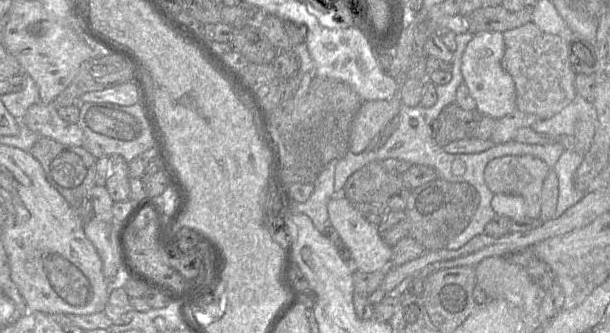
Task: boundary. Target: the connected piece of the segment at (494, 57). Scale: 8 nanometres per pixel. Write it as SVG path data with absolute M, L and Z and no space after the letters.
M481 31L474 34L462 55L461 71L463 82L476 101L476 110L481 115L501 118L517 109L516 88L511 75L502 67L505 52L503 33Z

